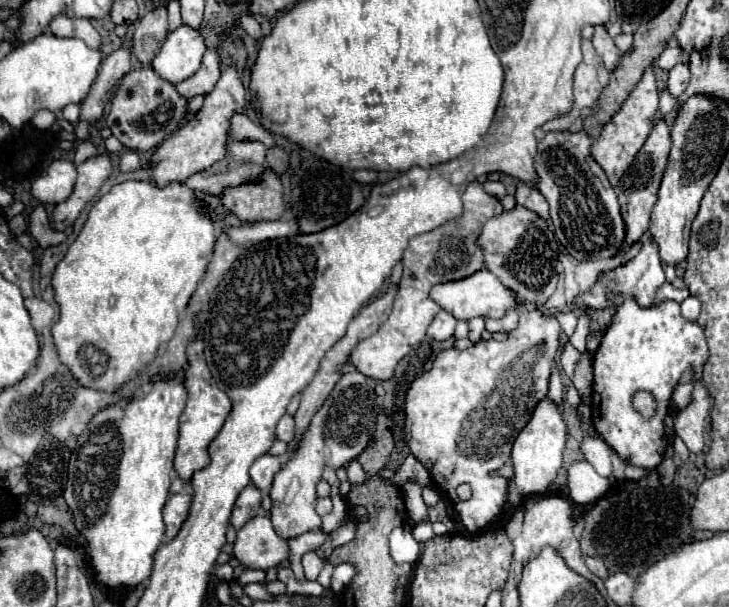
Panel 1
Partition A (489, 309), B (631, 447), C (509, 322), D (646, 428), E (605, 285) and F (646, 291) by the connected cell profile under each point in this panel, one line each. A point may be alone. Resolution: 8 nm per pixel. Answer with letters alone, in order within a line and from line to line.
A
B D
C
E F

